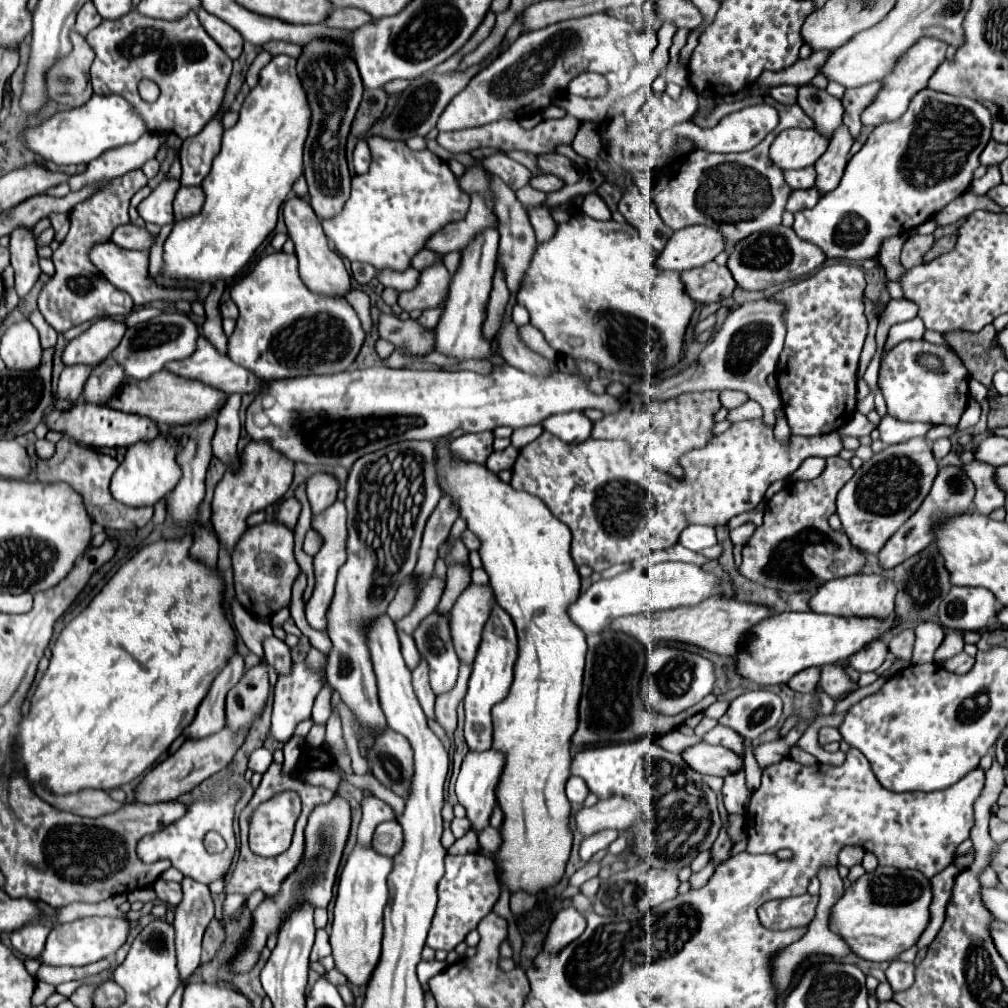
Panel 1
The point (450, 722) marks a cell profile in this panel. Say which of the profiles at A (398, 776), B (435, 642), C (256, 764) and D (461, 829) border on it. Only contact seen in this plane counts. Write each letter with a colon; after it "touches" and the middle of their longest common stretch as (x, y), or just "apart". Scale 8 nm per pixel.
A: apart
B: touches (454, 684)
C: apart
D: apart

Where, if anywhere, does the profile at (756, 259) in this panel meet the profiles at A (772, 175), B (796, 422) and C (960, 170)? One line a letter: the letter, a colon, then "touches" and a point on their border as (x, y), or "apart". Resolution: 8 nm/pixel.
A: touches (755, 232)
B: touches (801, 278)
C: touches (809, 241)

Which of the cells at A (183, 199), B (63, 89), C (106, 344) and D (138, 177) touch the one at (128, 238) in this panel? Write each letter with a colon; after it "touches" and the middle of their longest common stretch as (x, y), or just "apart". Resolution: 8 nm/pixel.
A: apart
B: apart
C: apart
D: touches (116, 228)

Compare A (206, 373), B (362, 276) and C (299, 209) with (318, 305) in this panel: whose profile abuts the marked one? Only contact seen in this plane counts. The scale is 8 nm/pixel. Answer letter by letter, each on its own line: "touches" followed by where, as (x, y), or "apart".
A: touches (241, 364)
B: apart
C: touches (308, 287)

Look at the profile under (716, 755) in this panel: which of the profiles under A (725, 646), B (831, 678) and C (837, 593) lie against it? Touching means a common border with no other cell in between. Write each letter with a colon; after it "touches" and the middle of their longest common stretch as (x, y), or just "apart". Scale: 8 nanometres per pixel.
A: apart
B: apart
C: apart

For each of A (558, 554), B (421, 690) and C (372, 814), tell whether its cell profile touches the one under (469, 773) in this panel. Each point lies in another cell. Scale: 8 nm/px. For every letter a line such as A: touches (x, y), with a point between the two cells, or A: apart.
A: touches (500, 772)
B: apart
C: apart

